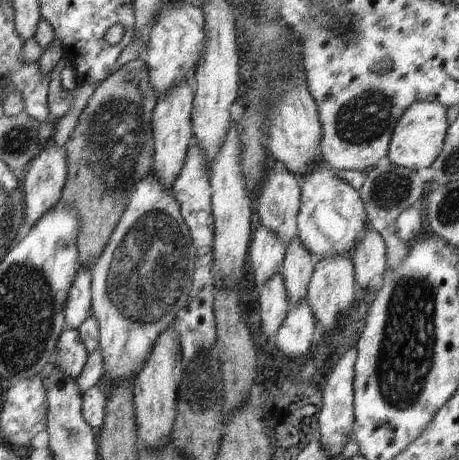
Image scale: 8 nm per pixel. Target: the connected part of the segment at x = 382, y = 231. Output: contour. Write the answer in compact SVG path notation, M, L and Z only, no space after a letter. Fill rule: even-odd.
M384 162L366 175L365 183L358 191L365 206L368 225L384 239L387 244L387 268L398 268L407 258L409 248L396 234L396 221L398 215L412 207L414 202L425 196L428 185L424 184L416 171L395 165L393 162Z

